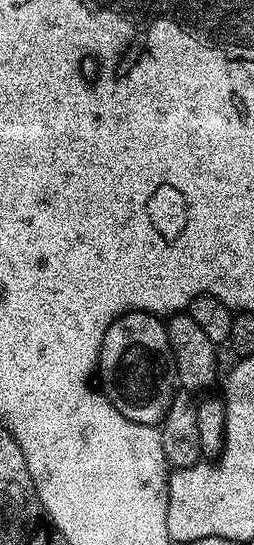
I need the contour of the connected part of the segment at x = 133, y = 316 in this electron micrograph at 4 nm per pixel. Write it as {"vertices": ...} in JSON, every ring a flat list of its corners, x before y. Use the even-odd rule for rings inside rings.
{"vertices":[[139,310,121,314,110,325,108,332,104,332,104,340,98,353,96,374,100,379,101,389,104,391,109,405,124,416,128,416,128,420,132,420,136,424,148,424,149,426,158,426,162,423,166,419,168,408,174,402,176,387,180,382,178,369,174,363,174,353,168,344,165,321,159,315,140,312]]}

